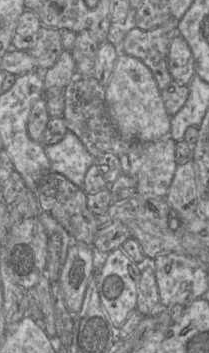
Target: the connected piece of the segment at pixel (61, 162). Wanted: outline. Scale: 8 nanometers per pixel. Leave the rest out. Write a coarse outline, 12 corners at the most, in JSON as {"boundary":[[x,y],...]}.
{"boundary":[[70,130],[46,145],[51,171],[83,189],[96,163]]}

